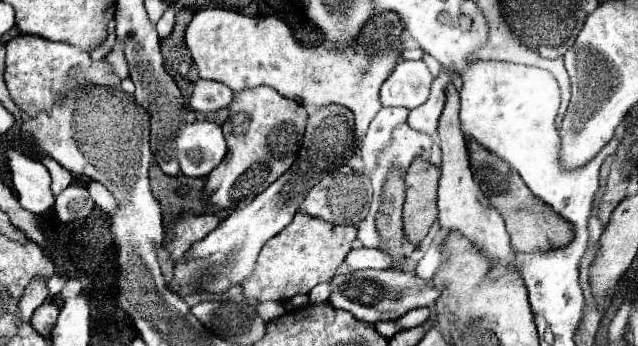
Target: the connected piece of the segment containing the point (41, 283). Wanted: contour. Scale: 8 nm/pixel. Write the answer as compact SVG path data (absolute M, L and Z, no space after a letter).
M34 276L30 280L30 284L24 290L24 296L18 304L18 316L24 322L30 322L34 310L48 298L48 288L46 288L46 278L42 276Z

